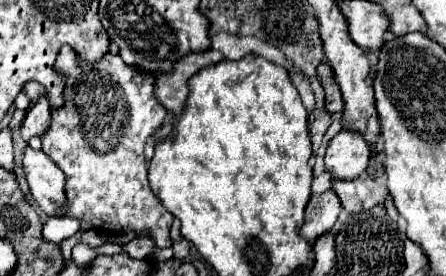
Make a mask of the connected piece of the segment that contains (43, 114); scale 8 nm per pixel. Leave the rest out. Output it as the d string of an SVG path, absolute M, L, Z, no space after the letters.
M38 97L36 103L26 111L26 119L20 127L22 139L28 141L34 135L42 135L50 125L50 105L46 97Z

